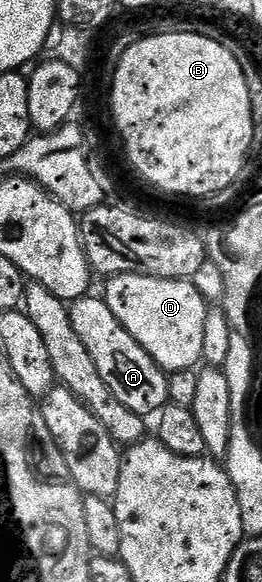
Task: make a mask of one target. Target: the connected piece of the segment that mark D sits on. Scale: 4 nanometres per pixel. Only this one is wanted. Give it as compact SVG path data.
M133 272L117 274L107 279L108 287L102 291L110 312L142 344L142 348L165 372L191 370L201 365L202 335L210 306L192 280L183 278L155 278L149 274Z

